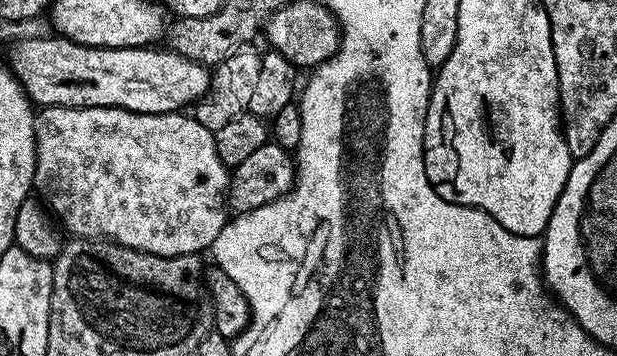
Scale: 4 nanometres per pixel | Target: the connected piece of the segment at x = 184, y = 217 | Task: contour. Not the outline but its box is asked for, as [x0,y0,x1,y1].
[33,107,231,257]

